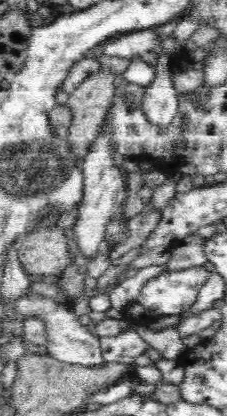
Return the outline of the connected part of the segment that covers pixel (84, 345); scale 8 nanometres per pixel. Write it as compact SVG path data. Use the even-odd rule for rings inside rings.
M24 296L21 301L18 301L18 312L22 317L42 316L46 319L49 330L49 342L46 347L48 354L56 360L87 369L105 369L108 366L109 362L104 358L104 353L100 348L100 338L95 338L85 326L80 325L73 310L63 309L63 306L55 306L49 301L41 301L41 299L25 299Z

